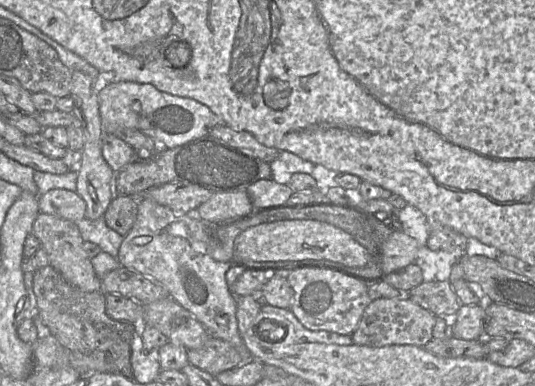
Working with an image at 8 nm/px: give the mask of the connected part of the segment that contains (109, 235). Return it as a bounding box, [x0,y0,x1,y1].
[76,217,123,258]

